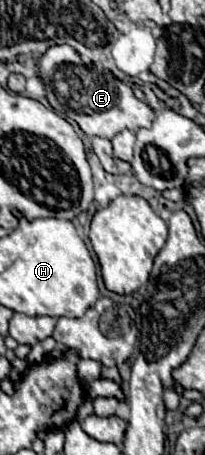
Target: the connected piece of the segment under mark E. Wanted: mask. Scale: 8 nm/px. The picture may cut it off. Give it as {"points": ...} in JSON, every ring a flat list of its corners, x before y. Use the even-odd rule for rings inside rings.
{"points":[[53,45,37,59,37,71,47,91,51,107,73,119,85,135,113,139,119,131,137,131,153,123,153,109,133,95,133,89,119,81,111,71,97,73,83,65,81,55,71,45]]}

